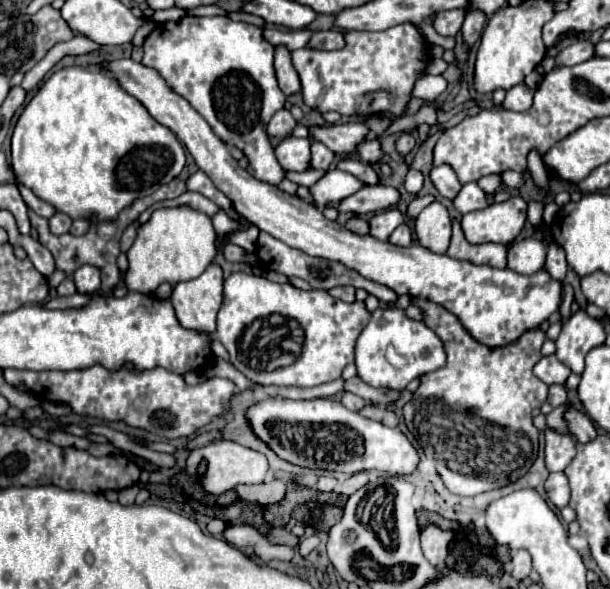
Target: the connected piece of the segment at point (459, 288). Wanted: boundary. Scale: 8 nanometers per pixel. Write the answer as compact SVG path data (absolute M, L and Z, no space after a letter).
M131 58L107 62L105 68L119 80L123 90L135 96L157 122L167 126L179 138L179 142L185 144L195 164L233 202L233 208L243 218L247 218L259 230L283 240L287 246L297 248L309 256L343 262L347 268L357 270L373 282L385 284L397 294L411 294L413 298L431 300L453 312L477 342L491 348L517 340L523 332L537 328L553 312L557 312L561 304L561 282L553 280L545 270L539 270L533 276L521 276L509 268L499 270L491 266L477 266L467 260L449 258L447 254L433 254L419 244L401 248L389 242L381 242L369 234L353 234L341 224L327 220L317 206L289 196L277 186L265 184L247 174L247 170L239 168L225 142L213 134L209 124L191 108L185 98L175 94L165 84L157 70L133 62Z

